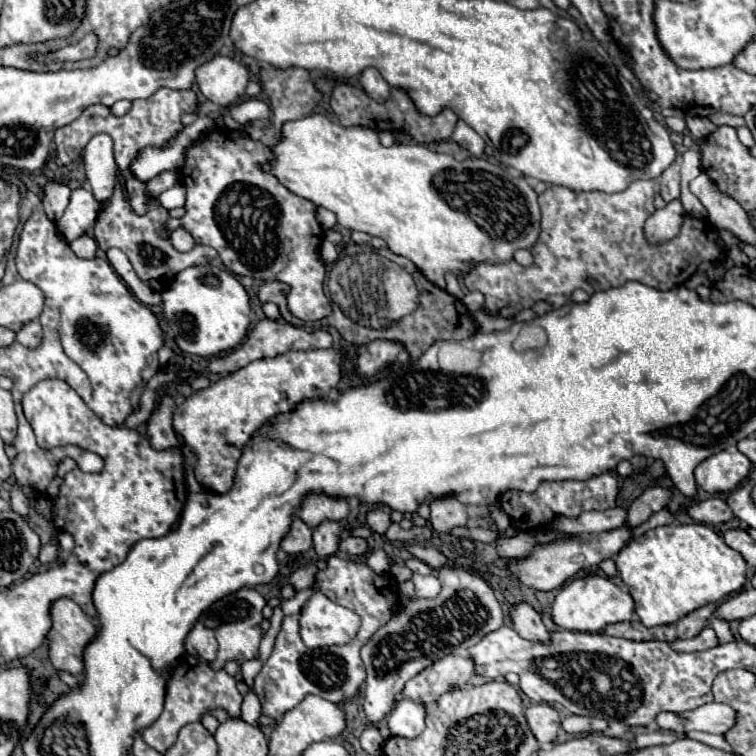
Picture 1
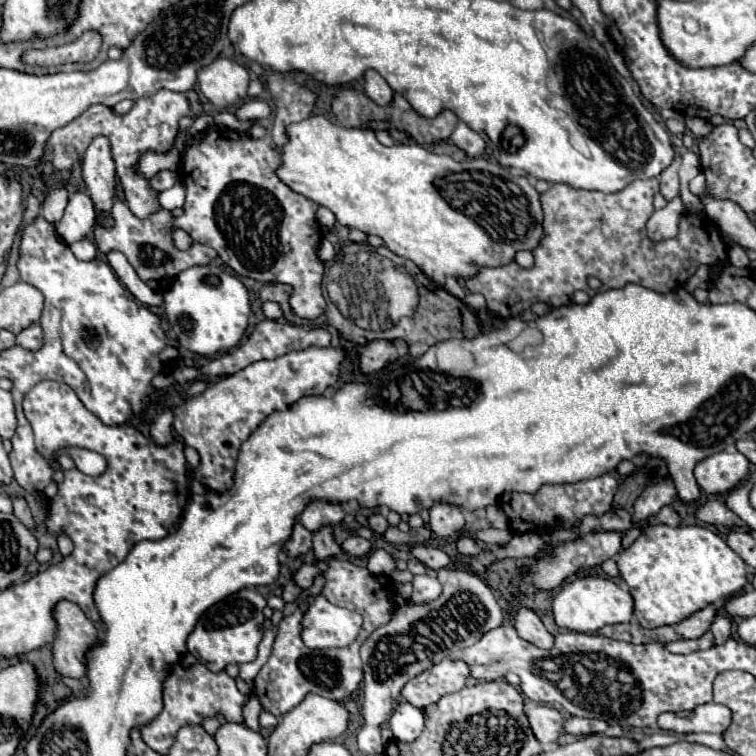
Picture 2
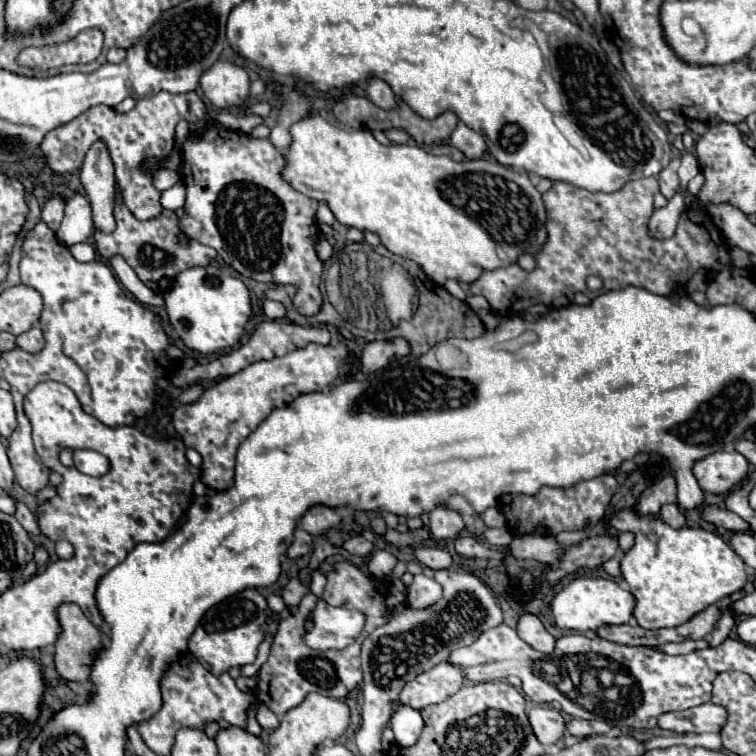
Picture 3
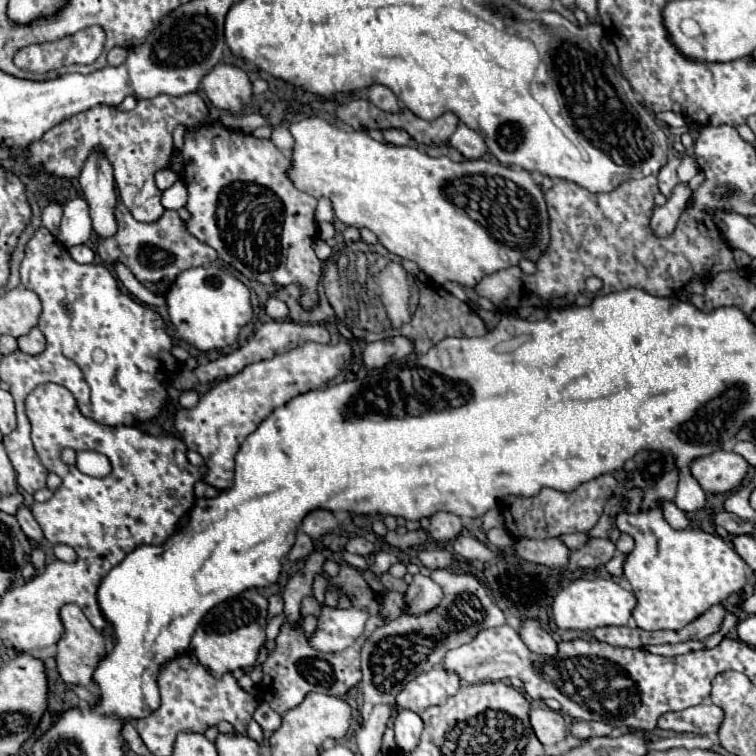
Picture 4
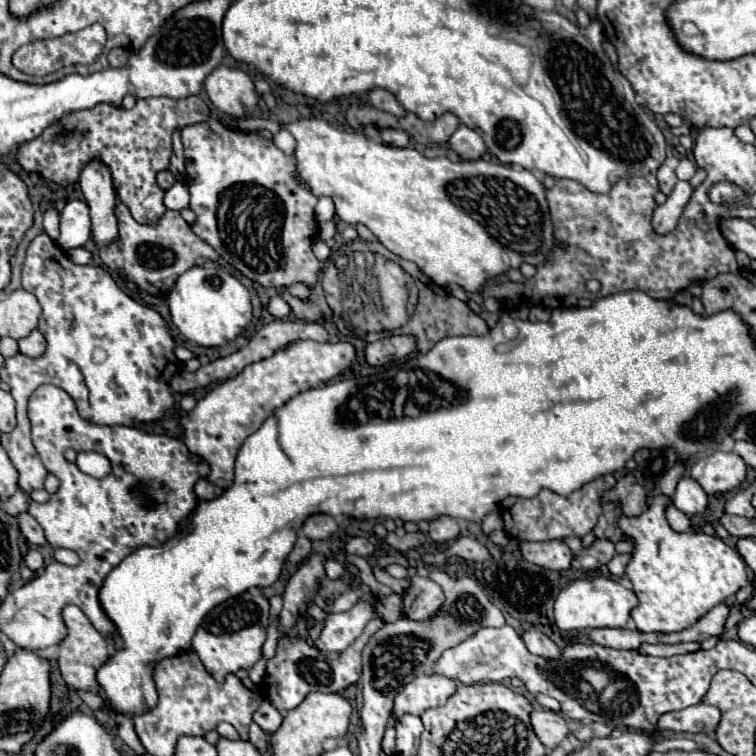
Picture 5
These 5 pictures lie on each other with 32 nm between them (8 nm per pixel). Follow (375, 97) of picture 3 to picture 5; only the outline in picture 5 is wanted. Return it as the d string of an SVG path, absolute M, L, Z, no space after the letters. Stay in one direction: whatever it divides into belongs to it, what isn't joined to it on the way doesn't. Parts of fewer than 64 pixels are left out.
M376 88L368 94L370 98L370 104L376 108L376 110L382 110L382 112L388 112L388 114L394 114L394 116L406 116L406 110L400 106L400 102L386 90L382 88Z

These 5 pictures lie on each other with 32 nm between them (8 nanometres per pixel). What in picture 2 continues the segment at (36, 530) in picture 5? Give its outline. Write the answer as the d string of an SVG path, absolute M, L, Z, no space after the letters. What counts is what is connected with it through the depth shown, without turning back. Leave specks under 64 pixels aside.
M14 498L14 516L16 516L28 530L34 530L34 528L36 528L34 518L32 518L32 514L30 514L30 510L28 510L26 500L22 500L22 498Z

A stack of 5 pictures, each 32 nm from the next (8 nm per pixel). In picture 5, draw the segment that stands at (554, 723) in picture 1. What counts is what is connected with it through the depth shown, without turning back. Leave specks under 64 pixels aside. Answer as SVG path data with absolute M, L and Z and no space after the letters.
M536 708L530 718L532 718L532 726L534 726L536 736L540 738L540 742L548 750L556 748L570 732L568 724L566 724L566 720L562 718L560 712L550 712L546 708Z

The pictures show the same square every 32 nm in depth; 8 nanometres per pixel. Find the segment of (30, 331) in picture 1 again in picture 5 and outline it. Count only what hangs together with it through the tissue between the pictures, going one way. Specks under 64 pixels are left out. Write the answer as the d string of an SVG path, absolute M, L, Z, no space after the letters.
M32 330L26 338L18 340L18 344L20 344L20 352L30 356L30 358L38 358L46 350L46 340L38 330Z

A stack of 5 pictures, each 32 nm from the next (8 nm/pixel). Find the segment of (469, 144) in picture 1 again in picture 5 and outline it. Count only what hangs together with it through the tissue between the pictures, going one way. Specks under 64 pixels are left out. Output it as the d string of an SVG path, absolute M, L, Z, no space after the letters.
M464 124L458 126L458 130L450 136L450 148L462 158L462 160L478 160L486 152L486 144L480 138L480 134Z

